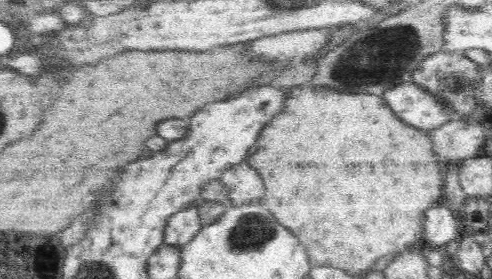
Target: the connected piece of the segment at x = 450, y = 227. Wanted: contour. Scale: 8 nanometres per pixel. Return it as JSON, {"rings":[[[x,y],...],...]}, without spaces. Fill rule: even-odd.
{"rings":[[[437,204],[436,208],[426,210],[424,214],[424,236],[423,242],[427,245],[440,247],[442,244],[447,244],[451,240],[459,238],[458,227],[456,226],[456,216],[454,211],[443,207],[442,204]]]}

